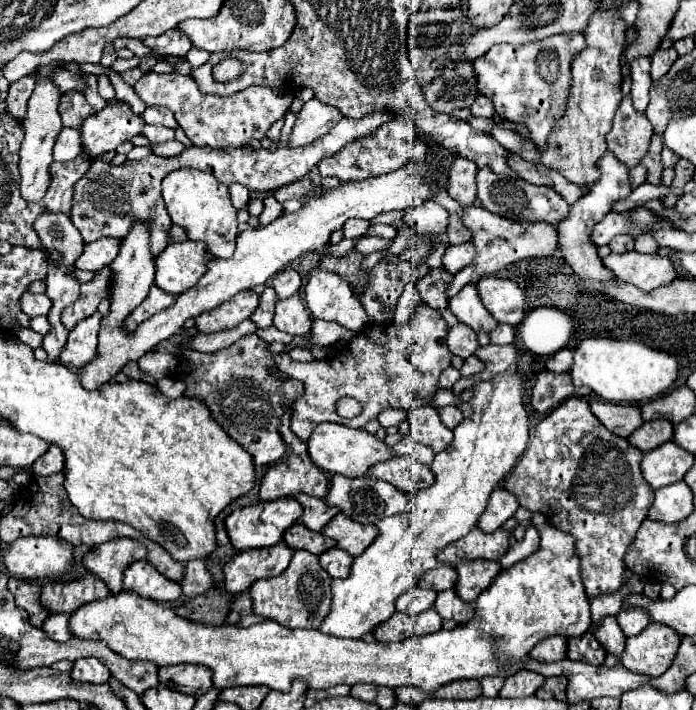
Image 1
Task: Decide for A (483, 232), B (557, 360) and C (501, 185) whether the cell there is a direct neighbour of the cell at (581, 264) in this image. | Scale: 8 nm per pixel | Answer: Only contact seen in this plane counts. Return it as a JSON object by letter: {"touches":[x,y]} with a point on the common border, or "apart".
{"A":{"touches":[558,240]},"B":"apart","C":{"touches":[567,216]}}

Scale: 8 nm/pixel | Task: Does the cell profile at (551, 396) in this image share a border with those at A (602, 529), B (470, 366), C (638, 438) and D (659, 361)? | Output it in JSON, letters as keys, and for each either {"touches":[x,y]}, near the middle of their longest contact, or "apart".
{"A":{"touches":[557,406]},"B":"apart","C":"apart","D":{"touches":[571,379]}}

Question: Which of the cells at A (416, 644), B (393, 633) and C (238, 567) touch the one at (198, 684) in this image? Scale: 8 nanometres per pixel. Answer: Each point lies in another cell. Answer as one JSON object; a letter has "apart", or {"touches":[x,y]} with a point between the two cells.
{"A":{"touches":[194,664]},"B":"apart","C":"apart"}

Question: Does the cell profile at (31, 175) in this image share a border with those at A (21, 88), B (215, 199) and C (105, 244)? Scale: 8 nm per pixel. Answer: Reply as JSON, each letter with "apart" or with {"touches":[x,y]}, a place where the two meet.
{"A":{"touches":[29,96]},"B":"apart","C":"apart"}

